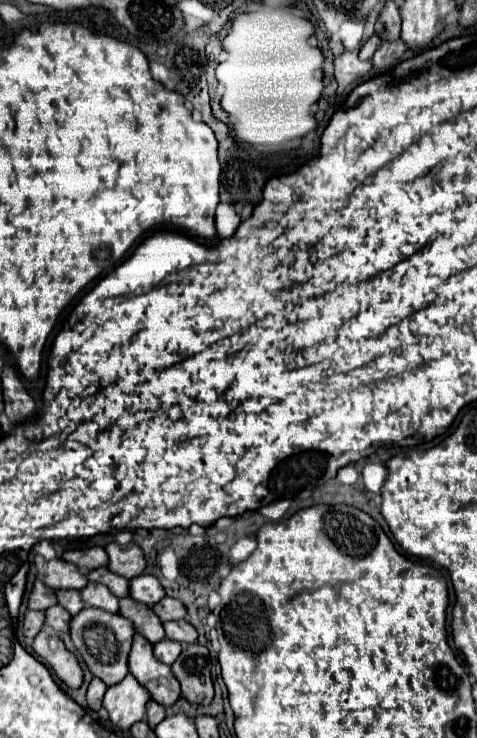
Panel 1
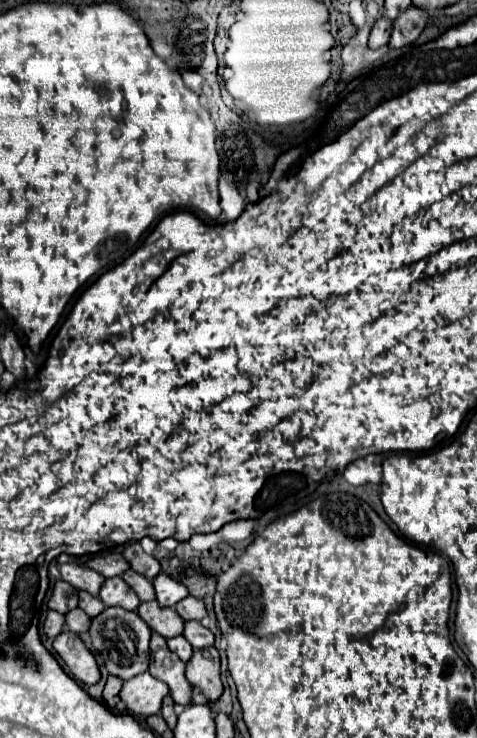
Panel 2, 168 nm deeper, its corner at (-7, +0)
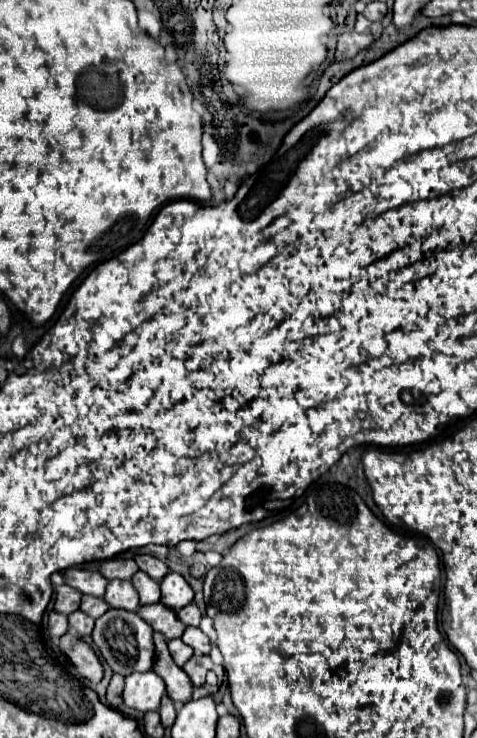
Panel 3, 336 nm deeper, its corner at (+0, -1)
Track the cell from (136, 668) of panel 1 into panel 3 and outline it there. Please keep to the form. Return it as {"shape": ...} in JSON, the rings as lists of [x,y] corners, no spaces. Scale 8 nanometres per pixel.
{"shape":[[[159,632],[153,634],[153,642],[155,642],[153,672],[163,678],[165,686],[167,686],[167,696],[177,706],[189,702],[191,694],[193,694],[193,684],[191,684],[189,676],[173,662],[173,658],[171,658],[171,654],[167,650],[167,640]]]}

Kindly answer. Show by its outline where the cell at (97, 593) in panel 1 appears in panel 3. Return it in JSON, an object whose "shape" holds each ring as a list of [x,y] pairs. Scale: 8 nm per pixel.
{"shape":[[[111,580],[103,600],[111,608],[123,608],[123,610],[137,610],[139,606],[139,596],[137,590],[131,586],[129,580]]]}

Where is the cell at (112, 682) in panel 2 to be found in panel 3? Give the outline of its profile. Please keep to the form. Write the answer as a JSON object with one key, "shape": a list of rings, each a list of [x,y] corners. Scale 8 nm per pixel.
{"shape":[[[113,674],[109,686],[107,686],[107,704],[117,708],[121,704],[121,690],[123,690],[123,676]]]}

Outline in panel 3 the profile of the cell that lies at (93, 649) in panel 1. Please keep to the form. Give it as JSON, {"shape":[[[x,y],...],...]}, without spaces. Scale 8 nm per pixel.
{"shape":[[[109,608],[101,618],[95,620],[93,630],[93,642],[97,644],[101,656],[109,664],[109,668],[121,676],[129,676],[133,672],[147,672],[153,666],[153,630],[147,622],[143,622],[137,612],[127,610],[115,610]]]}

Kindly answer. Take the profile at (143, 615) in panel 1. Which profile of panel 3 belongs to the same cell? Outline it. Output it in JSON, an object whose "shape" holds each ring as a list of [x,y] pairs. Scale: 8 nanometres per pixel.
{"shape":[[[161,602],[141,606],[141,608],[137,610],[137,614],[139,614],[153,630],[161,632],[167,640],[171,640],[171,638],[181,638],[183,630],[187,628],[187,626],[177,618],[177,612],[173,612],[171,608],[163,606]]]}

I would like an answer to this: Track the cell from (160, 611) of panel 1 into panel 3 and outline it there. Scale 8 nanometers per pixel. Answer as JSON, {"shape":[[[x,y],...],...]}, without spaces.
{"shape":[[[195,602],[183,606],[179,612],[177,612],[179,620],[185,624],[185,626],[199,626],[199,620],[201,620],[201,612],[197,608]]]}

